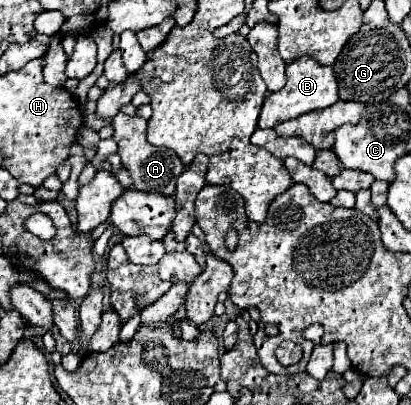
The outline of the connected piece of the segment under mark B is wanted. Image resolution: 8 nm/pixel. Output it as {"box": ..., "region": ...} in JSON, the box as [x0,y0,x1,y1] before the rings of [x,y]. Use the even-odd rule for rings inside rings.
{"box":[259,57,337,127],"region":[[[299,57],[297,61],[287,65],[287,85],[279,91],[273,91],[265,97],[261,115],[259,115],[259,127],[275,127],[281,121],[293,119],[297,115],[325,109],[333,103],[337,103],[337,79],[333,75],[331,67],[325,67],[311,57]]]}

